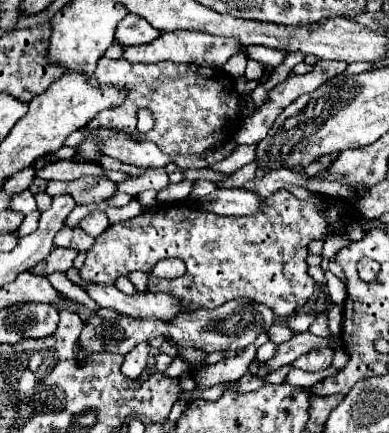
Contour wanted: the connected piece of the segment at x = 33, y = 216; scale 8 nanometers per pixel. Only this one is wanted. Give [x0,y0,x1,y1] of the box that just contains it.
[17,211,41,238]

